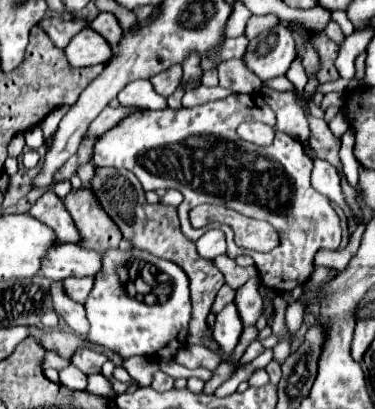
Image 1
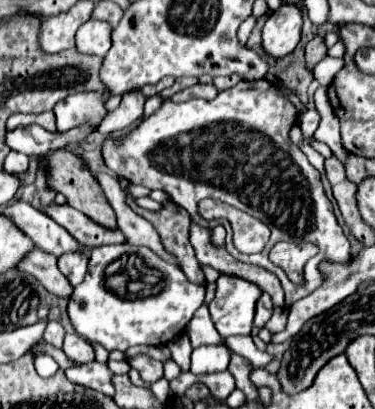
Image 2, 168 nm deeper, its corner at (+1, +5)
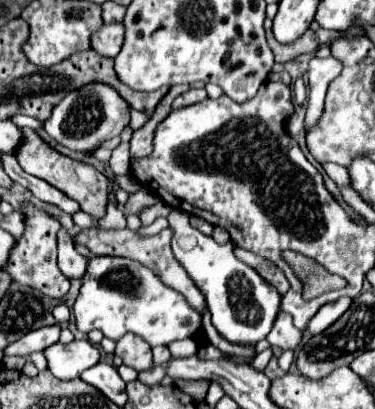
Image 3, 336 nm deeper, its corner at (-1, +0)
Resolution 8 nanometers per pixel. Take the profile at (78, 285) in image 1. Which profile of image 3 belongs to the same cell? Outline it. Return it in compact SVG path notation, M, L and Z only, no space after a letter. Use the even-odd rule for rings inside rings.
M65 229L59 231L57 241L59 241L59 269L69 279L81 279L85 275L85 271L87 271L89 257L81 255L75 249L75 245L71 241L71 235Z

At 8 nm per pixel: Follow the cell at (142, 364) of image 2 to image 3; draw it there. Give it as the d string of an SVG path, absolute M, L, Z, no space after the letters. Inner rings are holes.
M137 335L121 337L121 341L117 341L115 355L119 355L127 367L133 367L139 373L141 371L153 371L151 347Z

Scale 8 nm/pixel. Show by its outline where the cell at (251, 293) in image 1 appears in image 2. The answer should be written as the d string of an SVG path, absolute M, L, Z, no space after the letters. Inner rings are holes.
M263 294L263 296L259 298L259 302L257 302L257 314L255 314L255 328L257 328L257 330L265 328L267 320L271 318L271 314L273 314L273 302L271 302L271 298L269 298L267 294Z

